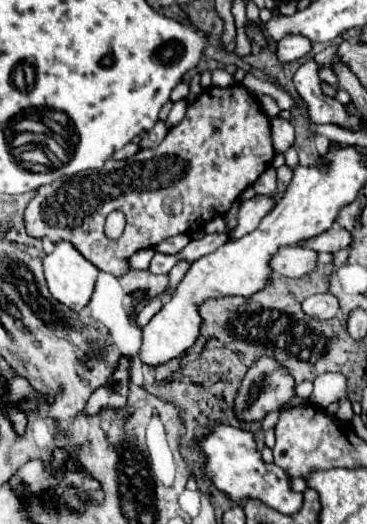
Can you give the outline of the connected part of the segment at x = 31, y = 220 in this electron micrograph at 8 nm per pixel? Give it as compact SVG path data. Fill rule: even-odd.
M234 84L234 86L230 86L230 88L206 88L206 90L196 98L196 102L188 106L184 120L182 120L180 124L176 124L174 128L170 128L168 136L164 138L164 142L162 142L160 146L150 148L150 150L138 150L138 154L132 156L132 158L128 158L128 160L114 160L114 158L110 158L110 160L106 160L106 164L104 164L102 170L96 170L96 172L80 172L78 176L54 180L52 184L38 188L38 190L36 190L36 196L32 198L32 202L30 202L28 208L26 208L26 216L24 216L26 228L28 228L28 234L30 234L30 236L36 236L36 238L50 238L52 242L56 242L56 240L72 240L72 244L76 244L76 250L78 250L88 262L92 262L98 270L104 270L104 272L114 274L114 276L122 276L124 272L128 272L128 258L130 258L134 252L138 252L138 250L142 250L142 248L154 248L158 242L162 242L162 240L166 240L166 238L170 238L170 236L176 236L176 234L188 234L188 236L190 236L190 234L202 230L204 224L210 222L212 218L226 214L226 212L232 208L232 204L238 200L238 196L240 196L248 186L252 186L252 184L256 182L256 178L258 178L266 168L272 166L274 156L276 156L276 152L274 152L274 148L272 148L272 138L270 138L270 118L268 118L268 116L264 114L264 110L260 108L260 102L258 102L246 88L240 88L240 84ZM112 210L120 210L120 212L124 212L124 216L126 216L126 230L124 230L124 234L122 234L118 240L110 240L110 238L104 234L104 222L106 222L106 216L108 216Z

